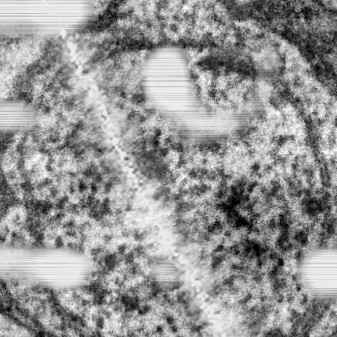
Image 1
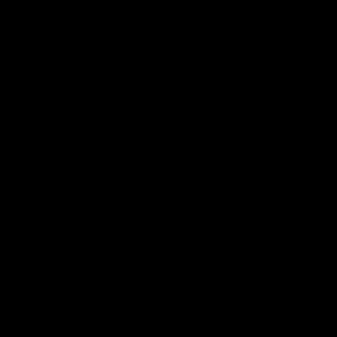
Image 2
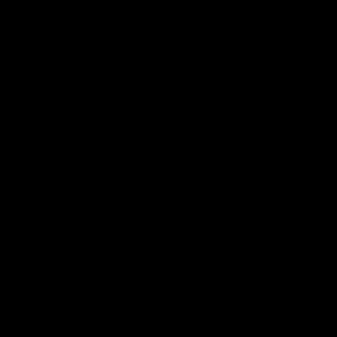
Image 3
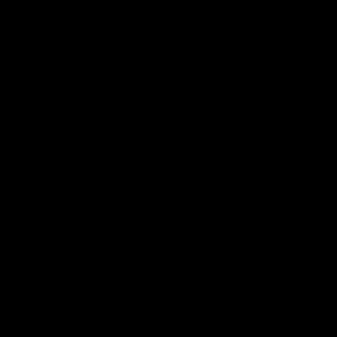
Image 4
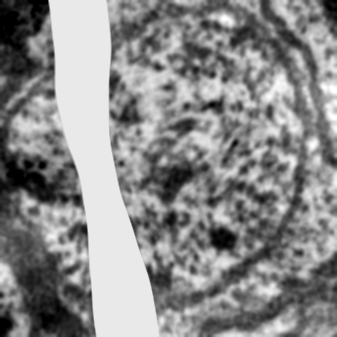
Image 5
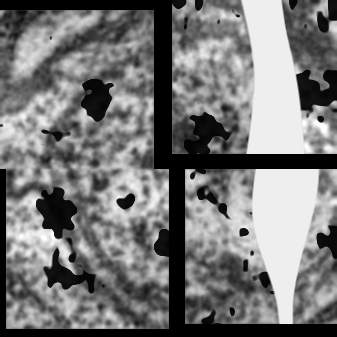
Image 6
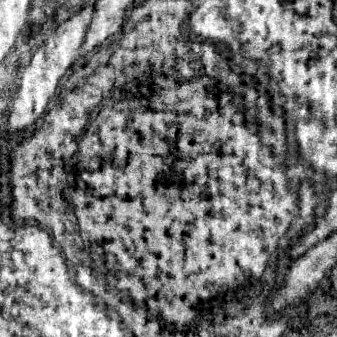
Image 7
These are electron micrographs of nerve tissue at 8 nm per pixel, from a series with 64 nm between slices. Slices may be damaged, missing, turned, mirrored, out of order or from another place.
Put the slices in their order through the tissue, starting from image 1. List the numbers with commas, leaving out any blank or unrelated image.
1, 5, 6, 7

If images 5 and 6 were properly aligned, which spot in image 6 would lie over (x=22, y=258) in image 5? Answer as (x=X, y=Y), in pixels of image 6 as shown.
(x=330, y=42)

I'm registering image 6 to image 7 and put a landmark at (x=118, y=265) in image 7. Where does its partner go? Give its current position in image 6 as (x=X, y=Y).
(x=120, y=233)

